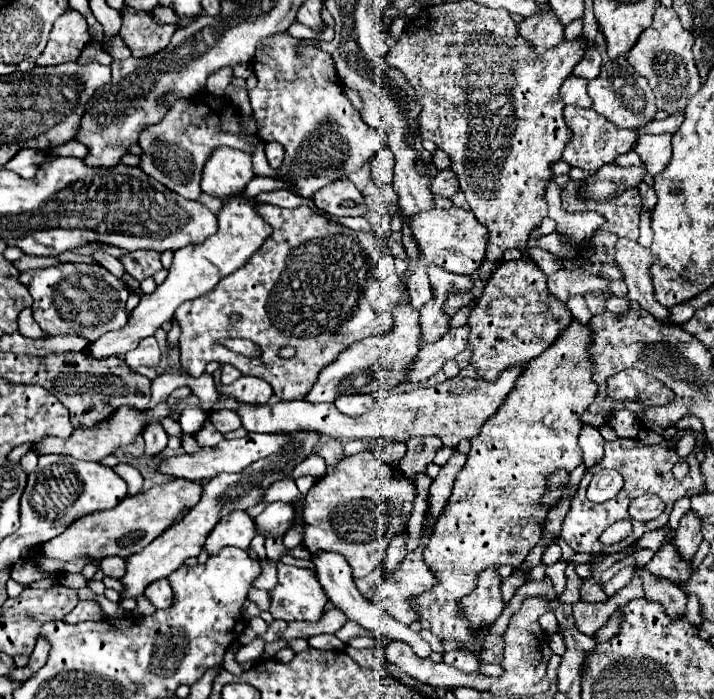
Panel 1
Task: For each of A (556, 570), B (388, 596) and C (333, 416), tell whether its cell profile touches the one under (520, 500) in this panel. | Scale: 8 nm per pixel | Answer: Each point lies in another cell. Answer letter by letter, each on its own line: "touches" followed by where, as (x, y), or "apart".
A: apart
B: touches (423, 591)
C: touches (501, 403)

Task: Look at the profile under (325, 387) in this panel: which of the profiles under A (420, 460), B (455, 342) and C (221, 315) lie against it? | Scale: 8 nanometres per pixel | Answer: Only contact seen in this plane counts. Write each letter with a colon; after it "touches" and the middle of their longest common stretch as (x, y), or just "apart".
A: apart
B: touches (416, 356)
C: touches (356, 342)

